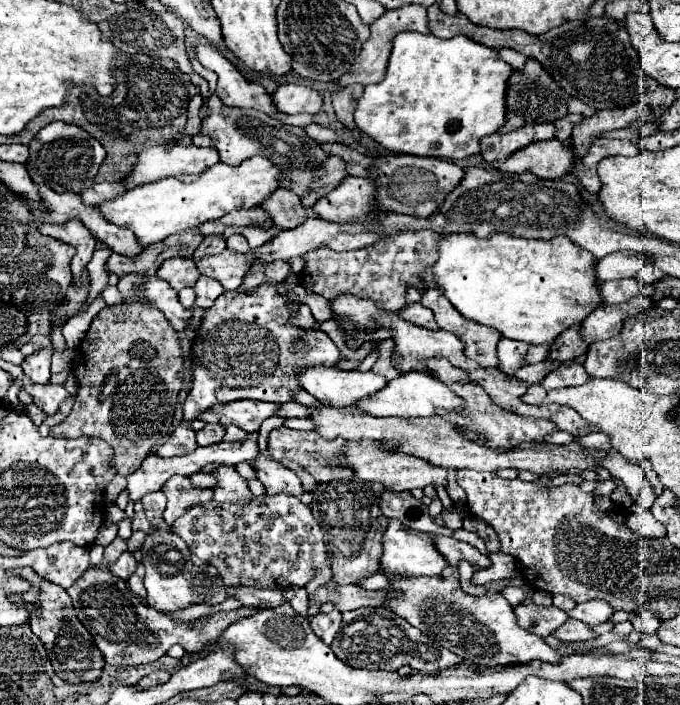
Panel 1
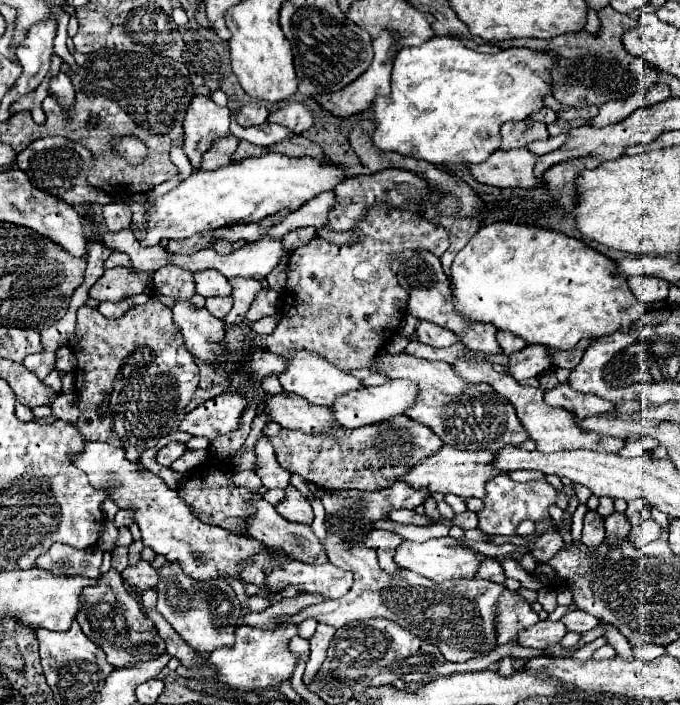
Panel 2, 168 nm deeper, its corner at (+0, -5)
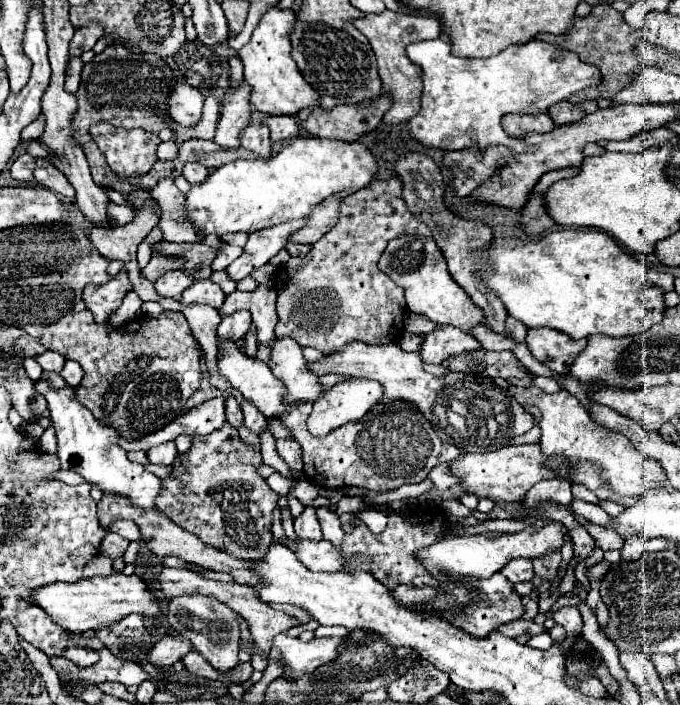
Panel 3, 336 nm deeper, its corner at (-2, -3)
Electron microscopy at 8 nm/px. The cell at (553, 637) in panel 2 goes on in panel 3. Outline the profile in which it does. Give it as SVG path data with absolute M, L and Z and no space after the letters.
M515 620L515 622L507 622L503 626L497 626L497 632L507 636L507 638L513 638L517 640L519 644L525 644L529 638L533 638L535 634L541 634L545 632L543 626L535 624L535 622L525 622L525 620Z

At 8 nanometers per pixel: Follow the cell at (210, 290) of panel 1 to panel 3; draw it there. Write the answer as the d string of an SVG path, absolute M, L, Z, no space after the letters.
M259 284L253 292L239 292L235 290L225 298L225 304L221 306L221 314L229 316L237 310L249 310L253 316L253 324L257 328L259 336L259 350L257 358L263 362L269 362L269 348L267 342L275 338L275 324L277 324L277 314L275 314L275 298L277 292L273 286Z

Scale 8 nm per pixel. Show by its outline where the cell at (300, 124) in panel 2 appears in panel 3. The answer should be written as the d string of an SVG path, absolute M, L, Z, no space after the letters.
M267 116L263 122L271 130L271 142L283 142L299 136L299 124L293 116Z

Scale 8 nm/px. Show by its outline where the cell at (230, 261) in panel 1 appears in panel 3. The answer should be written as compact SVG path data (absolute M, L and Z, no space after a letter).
M201 280L195 282L189 290L185 290L185 294L181 296L181 304L189 306L189 304L207 304L211 308L221 308L225 300L225 294L219 290L217 284L213 284L211 280Z

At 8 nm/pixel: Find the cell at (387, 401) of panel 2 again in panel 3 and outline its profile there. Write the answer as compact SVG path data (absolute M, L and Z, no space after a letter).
M349 378L345 382L335 384L333 388L329 388L321 398L315 400L313 412L307 418L307 428L313 436L325 436L337 428L341 428L347 422L357 422L359 418L363 418L369 410L369 406L375 406L383 396L383 390L379 386L379 382L373 380L365 380L365 378Z

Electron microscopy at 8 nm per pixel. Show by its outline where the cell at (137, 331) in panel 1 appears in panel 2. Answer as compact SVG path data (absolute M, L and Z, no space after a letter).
M151 296L147 304L133 306L121 318L105 318L97 308L81 306L77 312L77 330L79 344L73 348L77 358L75 368L75 392L79 400L79 420L75 422L77 430L85 440L107 442L111 446L121 446L127 454L127 460L139 462L143 450L157 446L161 438L173 432L179 414L189 404L197 384L199 368L195 356L187 352L175 324L171 320L171 308L159 302L157 296Z

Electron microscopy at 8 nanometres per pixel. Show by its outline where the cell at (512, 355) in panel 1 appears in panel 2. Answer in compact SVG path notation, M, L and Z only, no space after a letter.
M499 332L497 334L497 342L503 350L503 354L511 354L511 352L519 352L521 348L525 348L527 344L523 344L523 340L515 340L515 336L507 336L507 332Z

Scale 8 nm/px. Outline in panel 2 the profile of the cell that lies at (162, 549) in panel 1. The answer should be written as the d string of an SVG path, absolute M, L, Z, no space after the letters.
M165 562L157 572L161 576L157 584L157 612L163 614L193 650L209 654L223 644L231 644L237 618L241 616L241 604L225 580L195 580L181 570L179 562Z

